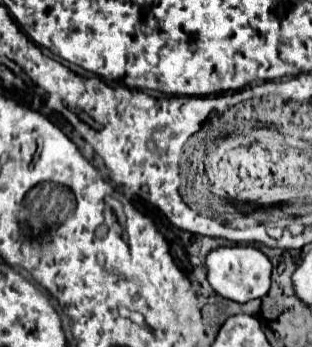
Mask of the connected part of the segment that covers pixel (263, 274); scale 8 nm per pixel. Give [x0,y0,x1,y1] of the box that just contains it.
[206,245,272,303]

